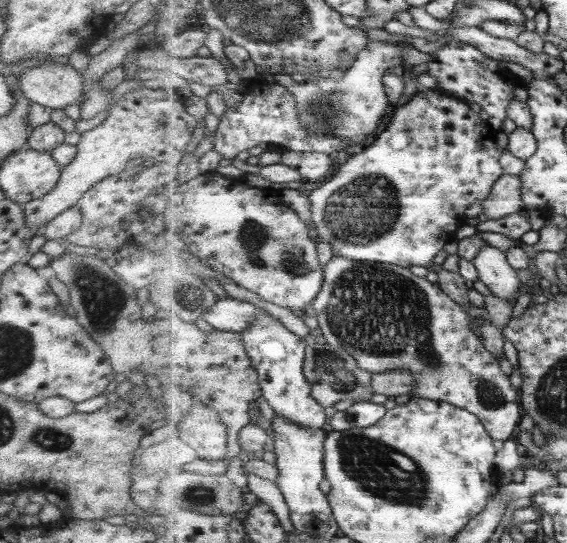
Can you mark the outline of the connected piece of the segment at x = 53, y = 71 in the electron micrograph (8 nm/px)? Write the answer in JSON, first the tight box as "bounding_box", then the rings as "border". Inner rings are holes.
{"bounding_box":[18,63,85,109],"border":[[[46,63],[18,76],[21,91],[32,103],[62,109],[85,100],[85,80],[71,65]]]}

